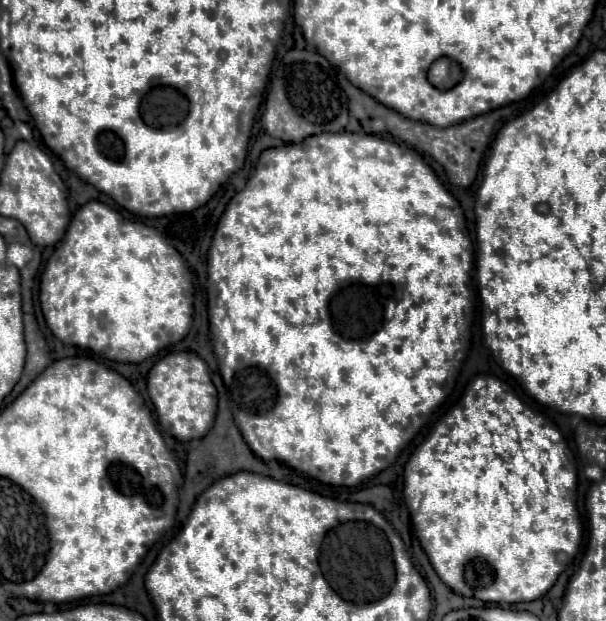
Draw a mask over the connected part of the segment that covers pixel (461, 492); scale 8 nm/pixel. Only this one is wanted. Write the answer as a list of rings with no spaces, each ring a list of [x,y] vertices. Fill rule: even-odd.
[[[479,376],[469,384],[461,404],[447,412],[433,428],[433,432],[427,436],[427,440],[420,444],[409,458],[405,466],[405,504],[411,514],[411,522],[415,528],[415,536],[419,538],[425,554],[429,556],[435,572],[439,578],[455,592],[461,596],[469,598],[479,598],[483,602],[495,602],[495,604],[515,604],[515,602],[529,602],[541,598],[559,578],[559,574],[569,566],[573,556],[579,550],[581,542],[581,522],[579,522],[579,512],[575,508],[575,482],[577,482],[577,472],[573,466],[574,457],[570,454],[561,432],[551,426],[551,422],[531,410],[527,404],[523,404],[517,394],[499,378],[495,376]]]

